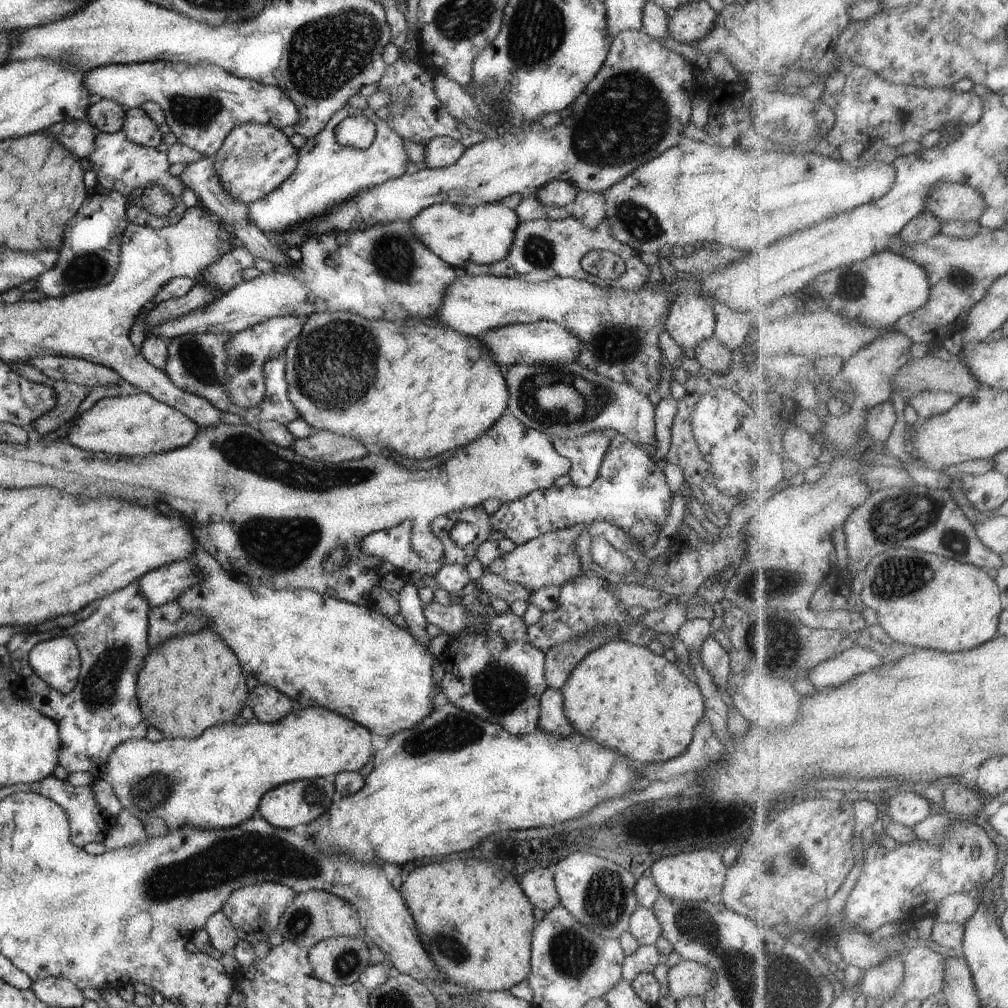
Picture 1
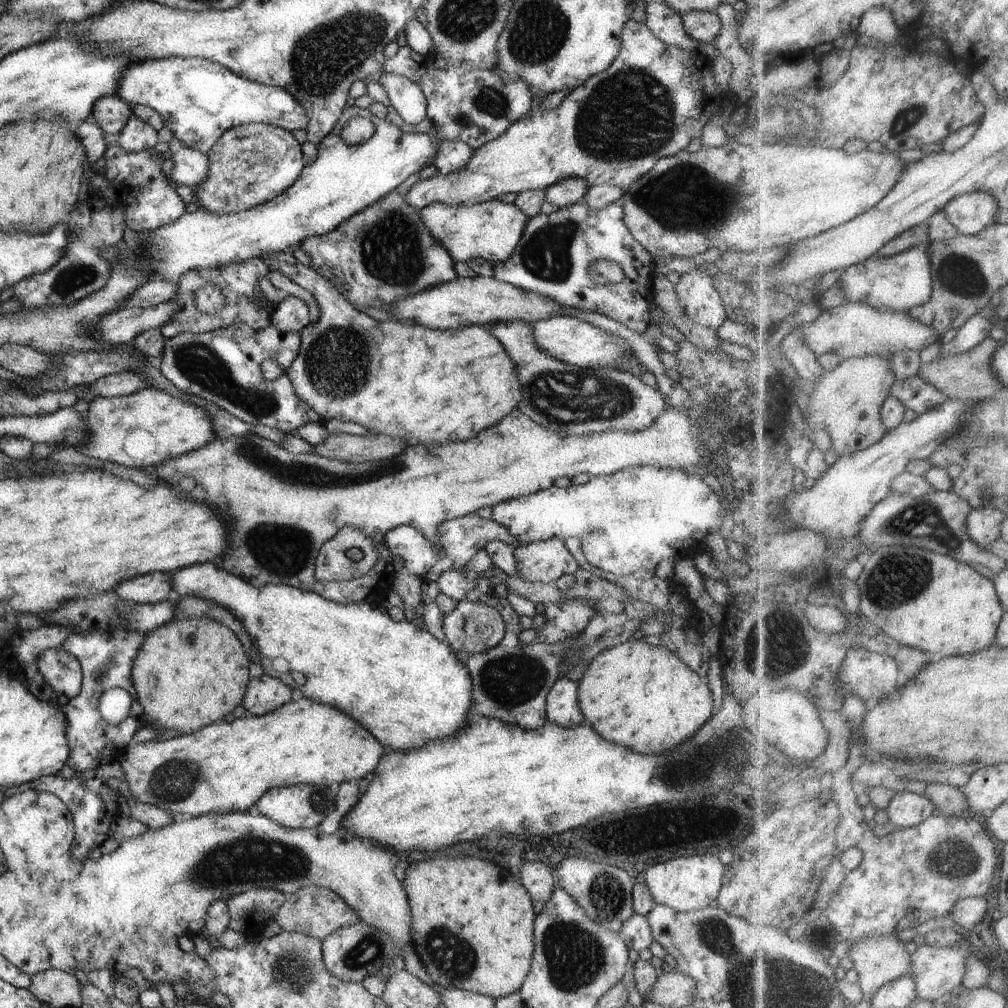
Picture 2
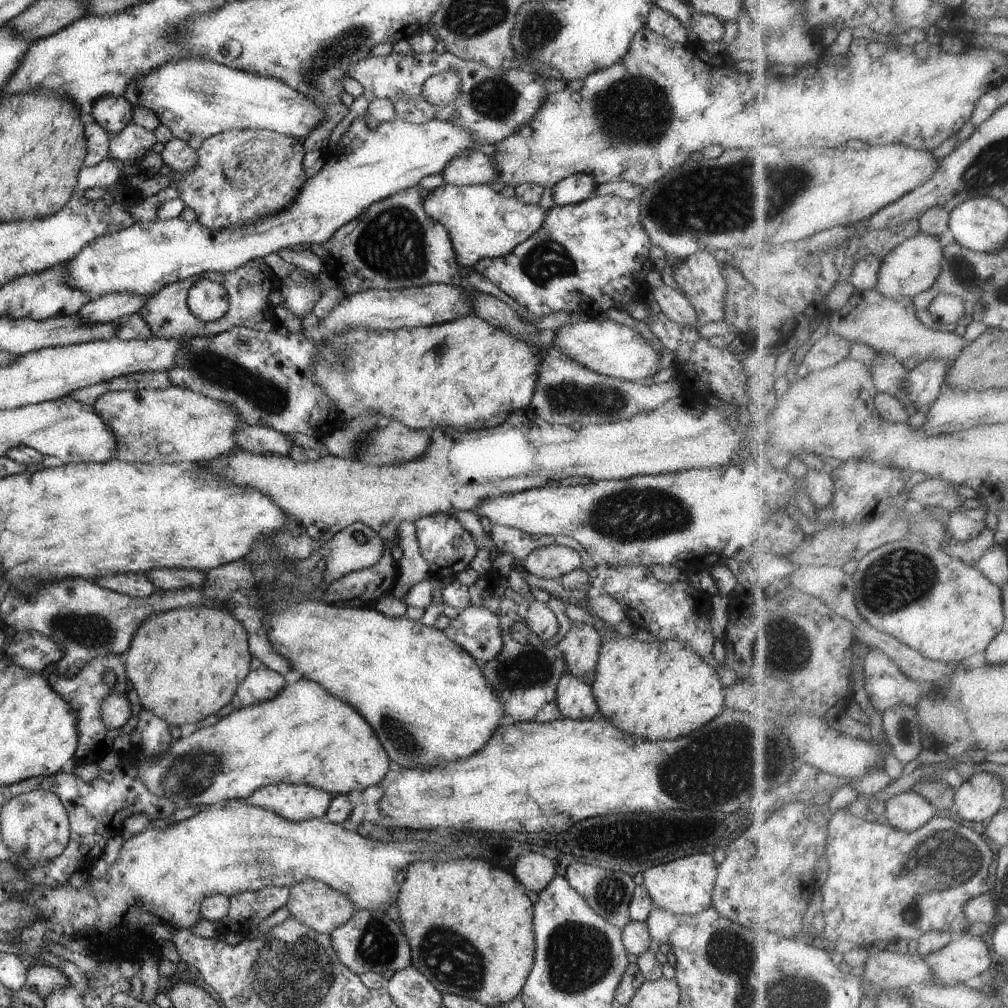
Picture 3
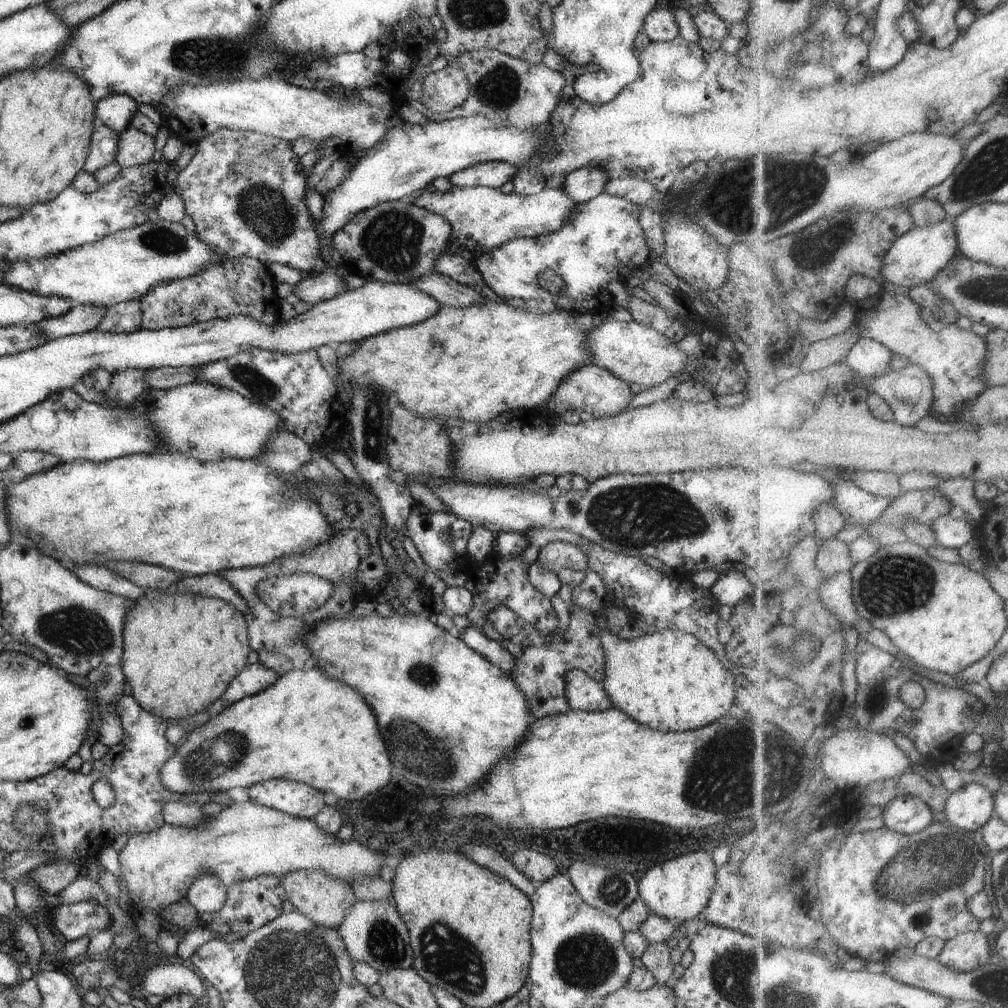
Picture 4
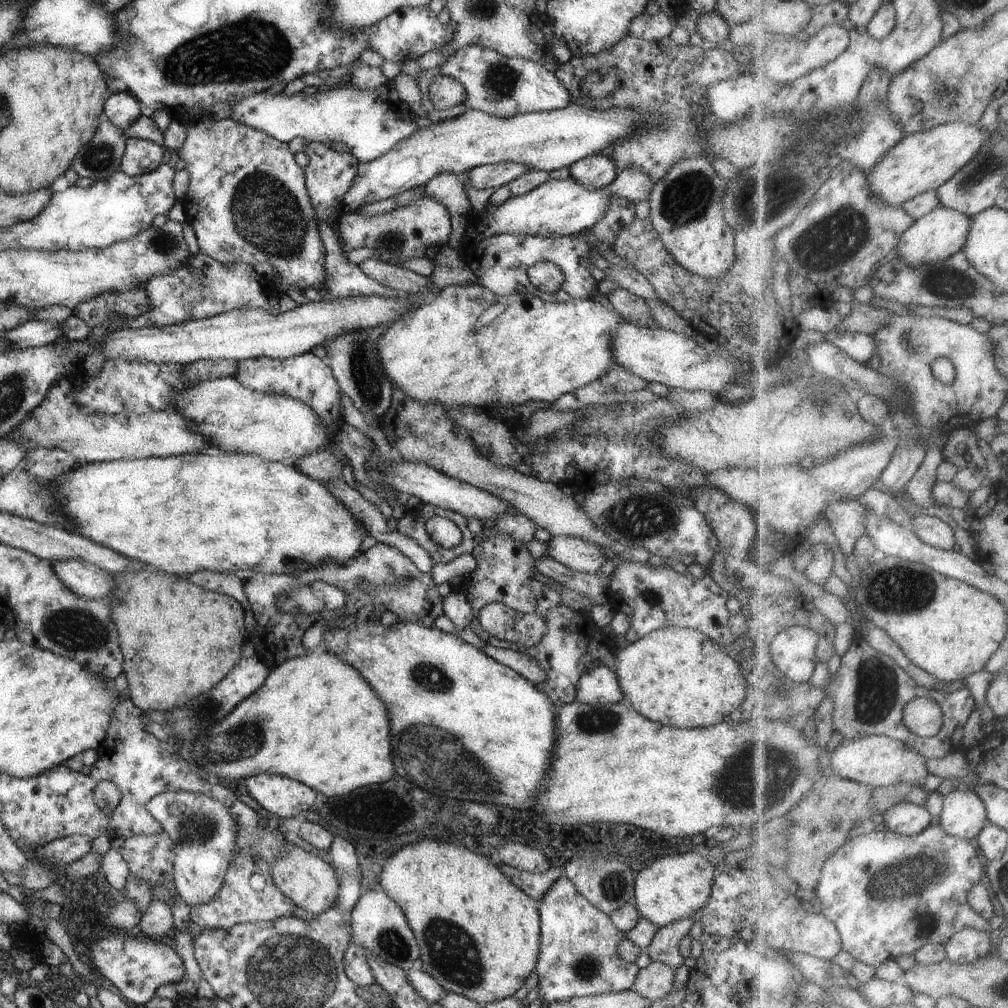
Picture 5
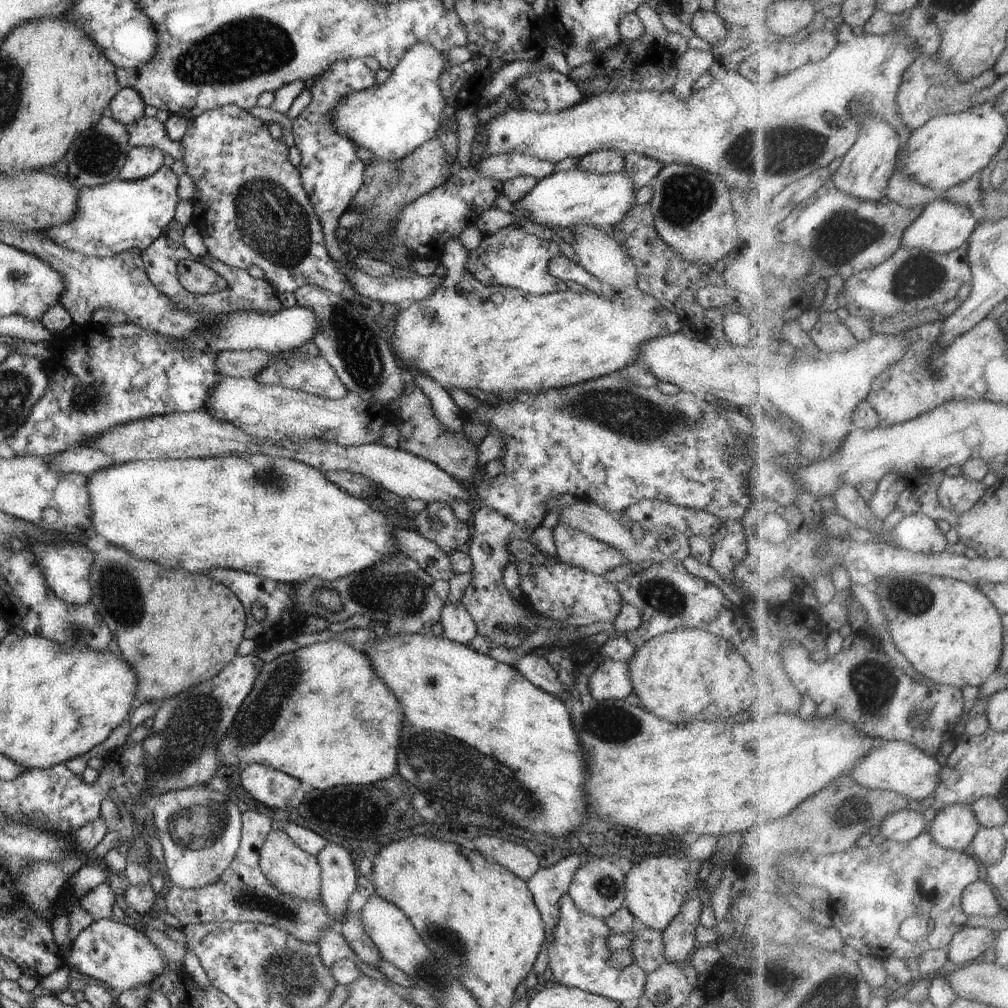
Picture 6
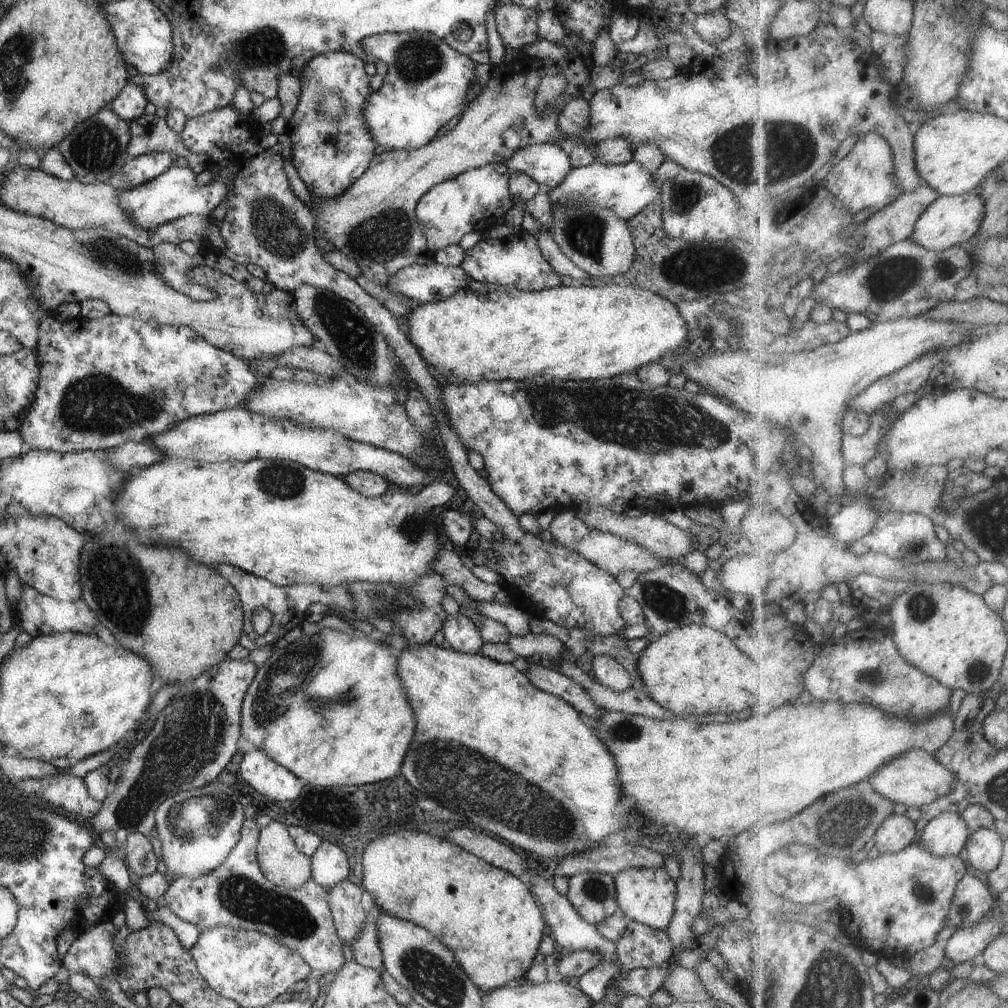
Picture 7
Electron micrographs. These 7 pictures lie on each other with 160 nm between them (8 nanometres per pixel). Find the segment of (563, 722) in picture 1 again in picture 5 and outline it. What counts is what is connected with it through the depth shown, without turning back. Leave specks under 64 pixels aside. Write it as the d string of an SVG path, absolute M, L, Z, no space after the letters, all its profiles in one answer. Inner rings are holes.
M599 666L581 674L577 680L575 700L595 707L624 702L616 672Z

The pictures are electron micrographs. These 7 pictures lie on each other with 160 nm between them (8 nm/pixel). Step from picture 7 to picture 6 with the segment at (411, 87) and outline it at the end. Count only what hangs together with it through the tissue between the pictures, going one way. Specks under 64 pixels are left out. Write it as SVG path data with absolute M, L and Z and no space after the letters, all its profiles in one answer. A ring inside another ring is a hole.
M418 43L398 61L390 78L360 92L348 93L333 108L333 126L338 134L368 150L372 160L399 161L421 144L433 139L441 126L442 109L447 106L438 85L441 72L452 64L432 45Z

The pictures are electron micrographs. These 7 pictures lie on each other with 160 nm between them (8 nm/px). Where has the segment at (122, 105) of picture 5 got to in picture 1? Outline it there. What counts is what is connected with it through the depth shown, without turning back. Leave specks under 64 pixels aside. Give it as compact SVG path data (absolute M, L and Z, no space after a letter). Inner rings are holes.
M93 99L87 108L87 121L96 129L99 136L115 133L123 128L125 110L113 100Z

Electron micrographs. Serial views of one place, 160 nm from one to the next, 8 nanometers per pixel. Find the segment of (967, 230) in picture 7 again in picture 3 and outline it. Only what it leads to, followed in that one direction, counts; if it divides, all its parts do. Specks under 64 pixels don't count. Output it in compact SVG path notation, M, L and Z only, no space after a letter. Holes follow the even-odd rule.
M922 232L915 238L910 238L901 246L898 246L886 260L883 260L882 271L880 274L880 290L885 296L900 298L900 296L910 296L914 299L935 288L936 282L942 276L945 269L946 248L940 242L940 236L932 236Z

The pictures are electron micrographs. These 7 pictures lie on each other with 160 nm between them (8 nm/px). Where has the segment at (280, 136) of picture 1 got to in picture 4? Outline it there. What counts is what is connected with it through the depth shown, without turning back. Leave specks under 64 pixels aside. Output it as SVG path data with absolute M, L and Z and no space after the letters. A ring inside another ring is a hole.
M224 129L214 132L212 135L207 135L198 143L198 150L186 168L177 169L178 178L174 180L174 191L182 198L185 206L185 212L192 218L196 225L196 235L202 242L206 242L218 256L220 261L235 259L240 256L246 256L260 260L262 263L279 263L292 269L298 270L302 276L314 268L319 256L322 246L322 240L316 232L314 226L313 216L306 207L306 186L307 186L307 172L301 166L300 158L293 152L293 144L290 141L279 140L278 138L271 138L270 136L262 135L261 133L251 131L236 131L233 129Z

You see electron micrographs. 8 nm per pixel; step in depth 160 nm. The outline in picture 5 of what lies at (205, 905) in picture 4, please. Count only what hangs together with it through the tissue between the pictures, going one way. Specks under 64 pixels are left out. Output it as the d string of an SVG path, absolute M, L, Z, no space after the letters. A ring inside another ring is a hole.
M166 791L152 797L147 803L148 812L162 825L175 842L173 862L173 886L178 896L191 907L208 904L220 891L227 868L236 856L236 833L234 821L227 806L209 796L190 791Z

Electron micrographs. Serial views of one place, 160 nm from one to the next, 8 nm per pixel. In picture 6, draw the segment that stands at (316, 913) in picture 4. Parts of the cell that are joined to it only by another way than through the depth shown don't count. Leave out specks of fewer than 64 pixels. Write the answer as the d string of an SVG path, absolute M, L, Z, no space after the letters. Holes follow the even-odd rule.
M271 830L259 850L259 867L264 876L285 895L301 901L321 898L321 868L318 859L301 849L285 832Z

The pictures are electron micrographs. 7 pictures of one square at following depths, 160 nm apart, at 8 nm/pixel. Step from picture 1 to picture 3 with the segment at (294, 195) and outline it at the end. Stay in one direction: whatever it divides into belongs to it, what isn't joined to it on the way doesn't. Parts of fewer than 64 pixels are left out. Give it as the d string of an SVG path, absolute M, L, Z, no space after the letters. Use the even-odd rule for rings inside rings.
M358 116L350 124L348 132L342 134L337 146L331 144L325 149L326 160L323 168L313 178L307 178L298 192L298 198L286 210L268 214L252 224L226 228L218 232L208 230L198 220L186 222L180 217L135 222L126 229L98 236L96 240L86 244L83 250L68 260L68 263L64 262L64 270L67 270L68 274L64 278L68 286L86 292L86 296L90 294L90 298L94 300L106 294L124 294L124 292L148 297L168 284L208 272L233 272L250 260L264 259L265 256L278 253L285 248L291 250L312 248L328 243L340 227L350 228L355 218L362 215L372 204L418 186L418 182L426 176L441 174L460 152L468 152L468 150L489 152L490 148L478 142L478 138L472 136L468 130L464 130L464 127L460 128L452 122L433 119L416 125L396 117L388 122L381 122L376 130L370 130L366 125L365 116Z

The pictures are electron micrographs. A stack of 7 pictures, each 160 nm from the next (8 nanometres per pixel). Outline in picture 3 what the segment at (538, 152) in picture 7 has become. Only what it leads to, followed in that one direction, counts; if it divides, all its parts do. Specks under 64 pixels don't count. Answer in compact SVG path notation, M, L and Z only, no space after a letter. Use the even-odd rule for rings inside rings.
M460 152L441 173L445 184L489 185L498 178L489 152Z

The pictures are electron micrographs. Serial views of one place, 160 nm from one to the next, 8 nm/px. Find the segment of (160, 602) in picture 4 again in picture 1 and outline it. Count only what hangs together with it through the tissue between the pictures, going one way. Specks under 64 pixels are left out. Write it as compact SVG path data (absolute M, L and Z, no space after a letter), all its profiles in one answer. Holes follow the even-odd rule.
M204 628L195 633L172 637L149 649L137 678L136 696L146 722L164 734L164 738L199 737L207 728L233 723L250 702L246 675L232 649L214 631Z

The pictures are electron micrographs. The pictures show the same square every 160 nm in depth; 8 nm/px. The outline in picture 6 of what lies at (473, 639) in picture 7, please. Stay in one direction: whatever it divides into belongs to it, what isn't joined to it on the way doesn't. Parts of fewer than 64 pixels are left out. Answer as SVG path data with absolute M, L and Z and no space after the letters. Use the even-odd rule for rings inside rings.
M447 601L439 622L443 626L443 636L462 644L468 644L478 634L474 618L460 601Z

